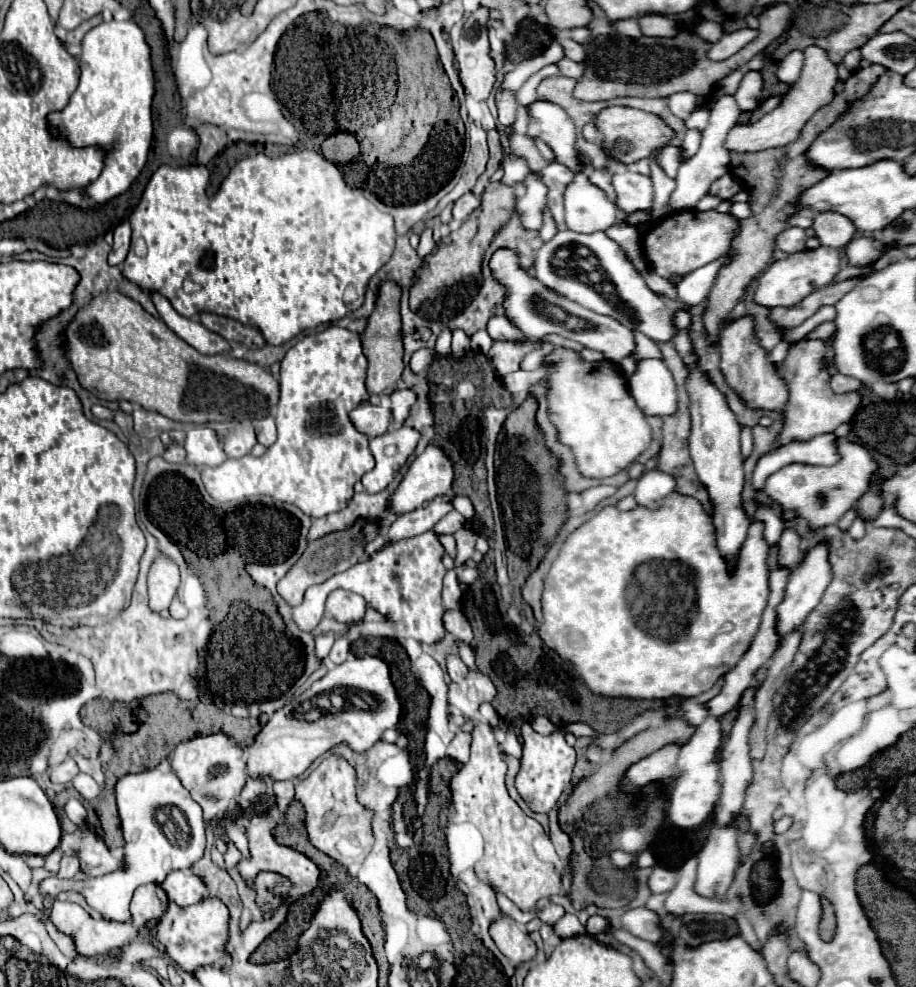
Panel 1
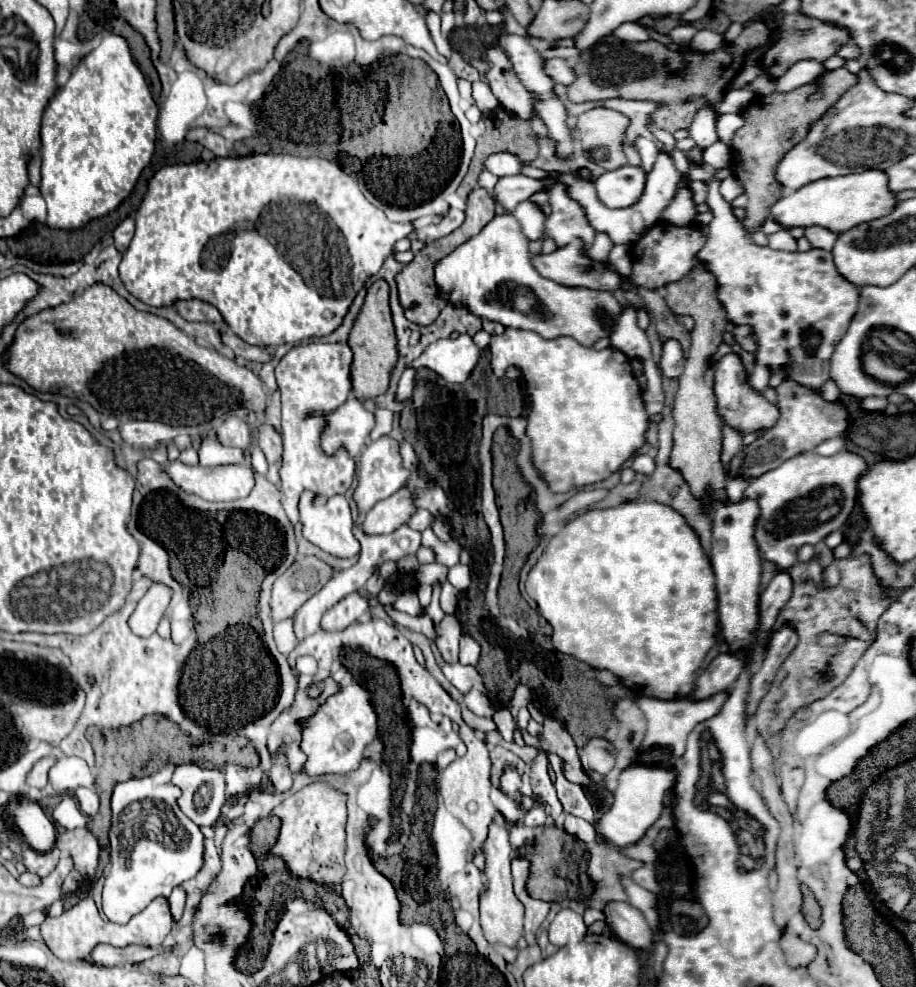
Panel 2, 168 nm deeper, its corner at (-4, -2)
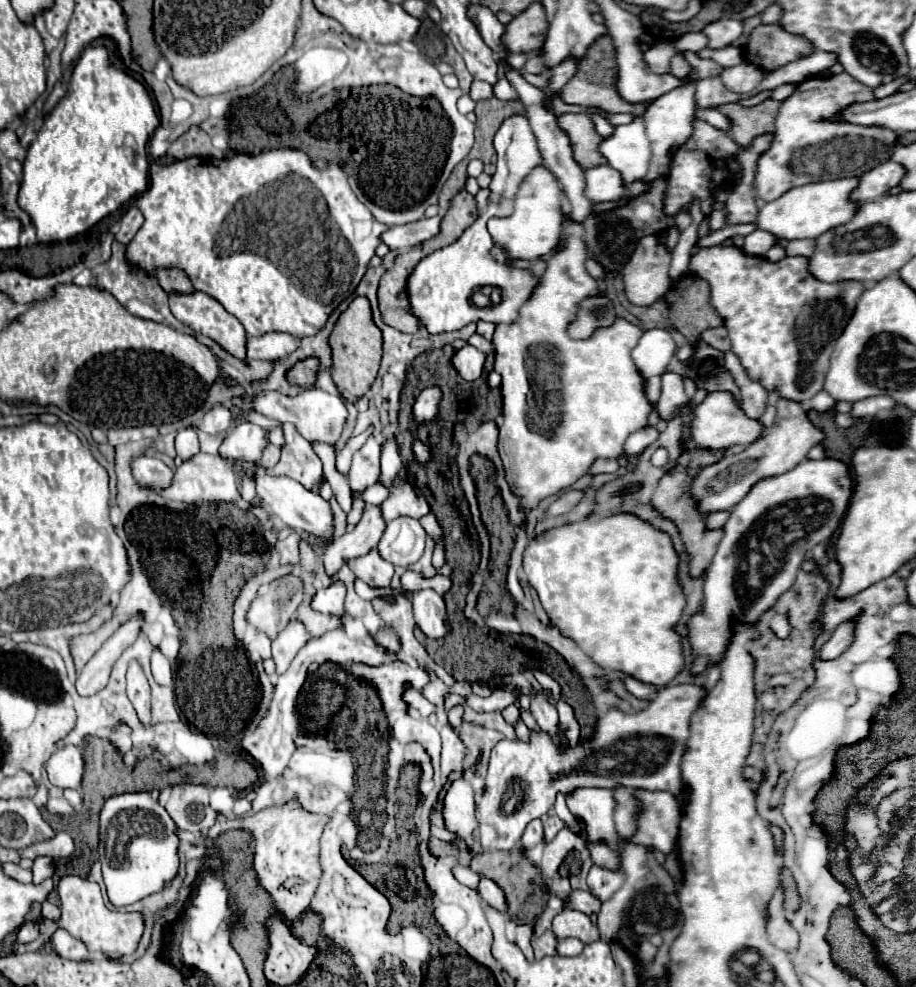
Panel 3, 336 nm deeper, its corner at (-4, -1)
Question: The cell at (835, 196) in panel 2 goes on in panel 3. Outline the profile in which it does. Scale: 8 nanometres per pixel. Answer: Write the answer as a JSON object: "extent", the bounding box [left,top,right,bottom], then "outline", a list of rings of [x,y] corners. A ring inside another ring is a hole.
{"extent":[755,177,857,239],"outline":[[[857,177],[795,187],[773,203],[761,205],[755,225],[777,239],[817,239],[817,235],[829,231],[829,227],[837,227],[837,223],[845,223],[845,219],[853,215],[853,207],[857,207],[855,203],[849,203],[849,191],[853,191],[853,187],[857,187]]]}

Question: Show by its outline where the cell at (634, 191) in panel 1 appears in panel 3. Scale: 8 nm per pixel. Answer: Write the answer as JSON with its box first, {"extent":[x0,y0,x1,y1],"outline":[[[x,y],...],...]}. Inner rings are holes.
{"extent":[585,165,625,203],"outline":[[[597,165],[585,171],[585,197],[593,203],[617,201],[621,187],[625,187],[621,175],[617,175],[609,165]]]}

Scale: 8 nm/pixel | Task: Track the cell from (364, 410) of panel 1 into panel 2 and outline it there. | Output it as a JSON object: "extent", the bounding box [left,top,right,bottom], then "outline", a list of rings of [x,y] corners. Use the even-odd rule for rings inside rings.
{"extent":[321,396,375,456],"outline":[[[355,396],[337,408],[337,412],[329,414],[329,428],[321,438],[321,446],[325,454],[333,454],[339,446],[349,448],[353,456],[359,456],[367,442],[369,434],[375,428],[375,414],[367,410]]]}

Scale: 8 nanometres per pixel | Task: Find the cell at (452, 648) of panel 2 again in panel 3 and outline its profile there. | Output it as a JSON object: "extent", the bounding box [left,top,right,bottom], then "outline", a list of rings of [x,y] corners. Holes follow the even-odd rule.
{"extent":[411,589,449,639],"outline":[[[421,589],[411,597],[415,623],[427,637],[439,639],[449,633],[447,609],[443,597],[433,589]]]}

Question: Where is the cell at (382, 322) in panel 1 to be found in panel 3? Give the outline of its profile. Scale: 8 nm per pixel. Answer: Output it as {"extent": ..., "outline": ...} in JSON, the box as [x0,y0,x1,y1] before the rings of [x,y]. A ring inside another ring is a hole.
{"extent":[329,297,383,403],"outline":[[[365,297],[353,299],[351,305],[341,313],[341,317],[337,319],[337,323],[329,335],[329,347],[331,347],[329,375],[331,375],[333,383],[337,385],[339,393],[347,401],[355,403],[373,385],[377,371],[379,371],[381,351],[383,351],[381,331],[373,323],[371,307],[369,307],[369,301]]]}

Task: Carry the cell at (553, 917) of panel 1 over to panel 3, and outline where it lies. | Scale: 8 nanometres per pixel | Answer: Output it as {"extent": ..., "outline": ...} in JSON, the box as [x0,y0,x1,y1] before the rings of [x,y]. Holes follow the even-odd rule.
{"extent":[553,911,599,943],"outline":[[[561,911],[555,919],[553,919],[553,933],[559,939],[567,939],[567,937],[577,937],[583,943],[593,943],[599,939],[599,931],[597,925],[581,911]]]}

